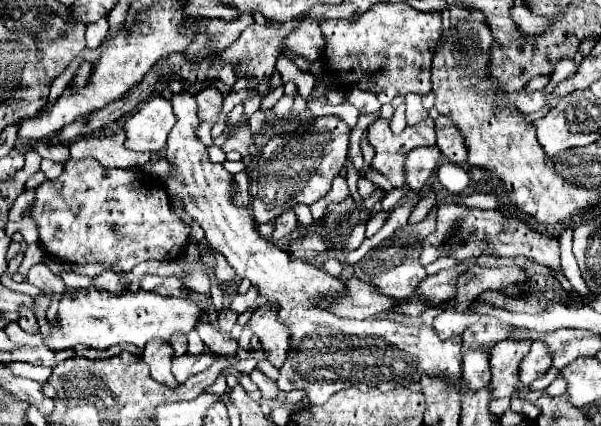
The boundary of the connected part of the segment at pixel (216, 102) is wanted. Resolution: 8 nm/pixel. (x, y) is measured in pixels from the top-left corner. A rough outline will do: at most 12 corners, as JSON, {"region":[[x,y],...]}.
{"region":[[209,87],[197,95],[199,139],[213,145],[211,129],[221,117],[223,93]]}

